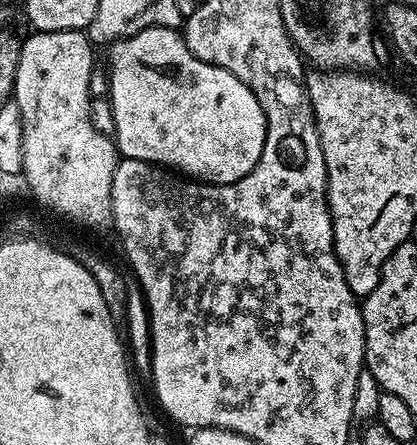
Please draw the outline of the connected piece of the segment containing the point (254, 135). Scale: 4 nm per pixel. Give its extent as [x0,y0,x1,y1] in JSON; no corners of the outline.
[108,28,268,185]

